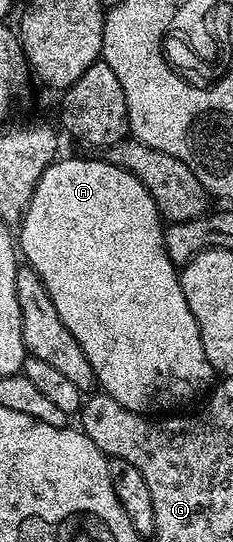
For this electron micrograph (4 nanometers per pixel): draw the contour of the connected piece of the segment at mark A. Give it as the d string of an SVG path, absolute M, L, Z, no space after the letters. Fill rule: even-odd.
M64 156L54 160L43 172L25 213L25 219L19 227L20 253L24 261L32 266L33 271L43 280L55 304L55 312L59 312L59 320L67 324L71 336L79 340L79 348L83 348L87 360L91 360L91 368L97 377L98 387L115 400L119 400L123 408L138 412L169 412L172 411L169 410L172 406L185 406L192 398L200 399L215 382L215 371L203 352L199 324L195 324L195 316L191 316L187 296L183 296L178 267L169 259L165 247L165 231L161 211L157 209L157 202L153 199L152 192L130 170L124 170L112 160L104 162L101 158L64 158Z

